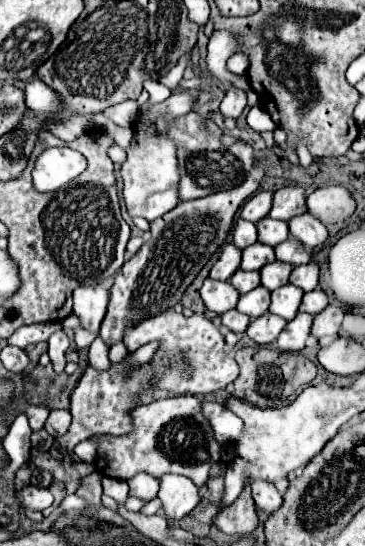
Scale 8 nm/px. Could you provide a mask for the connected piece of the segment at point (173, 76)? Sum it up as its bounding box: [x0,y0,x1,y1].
[162,50,192,90]

